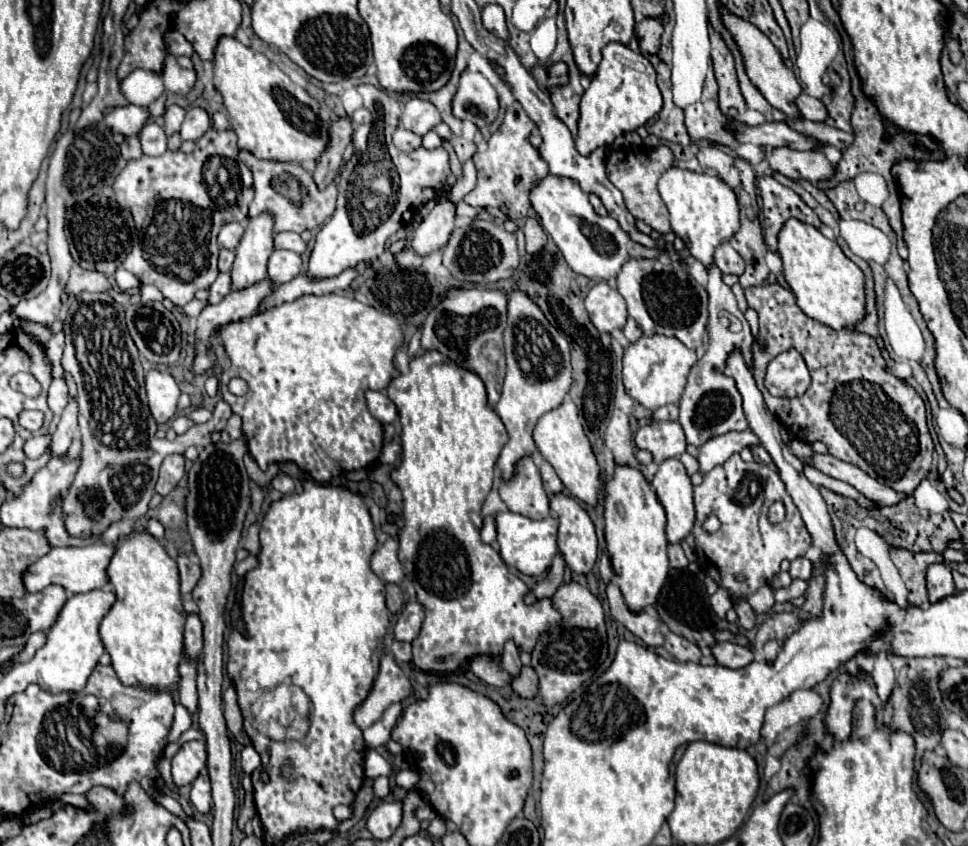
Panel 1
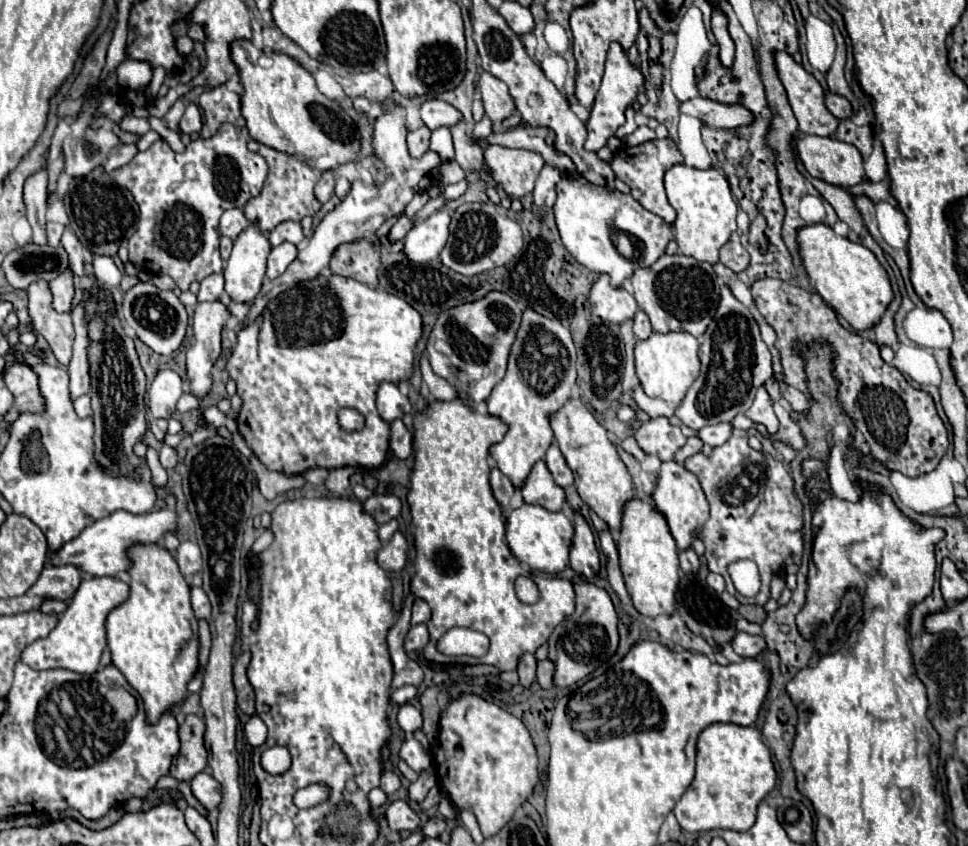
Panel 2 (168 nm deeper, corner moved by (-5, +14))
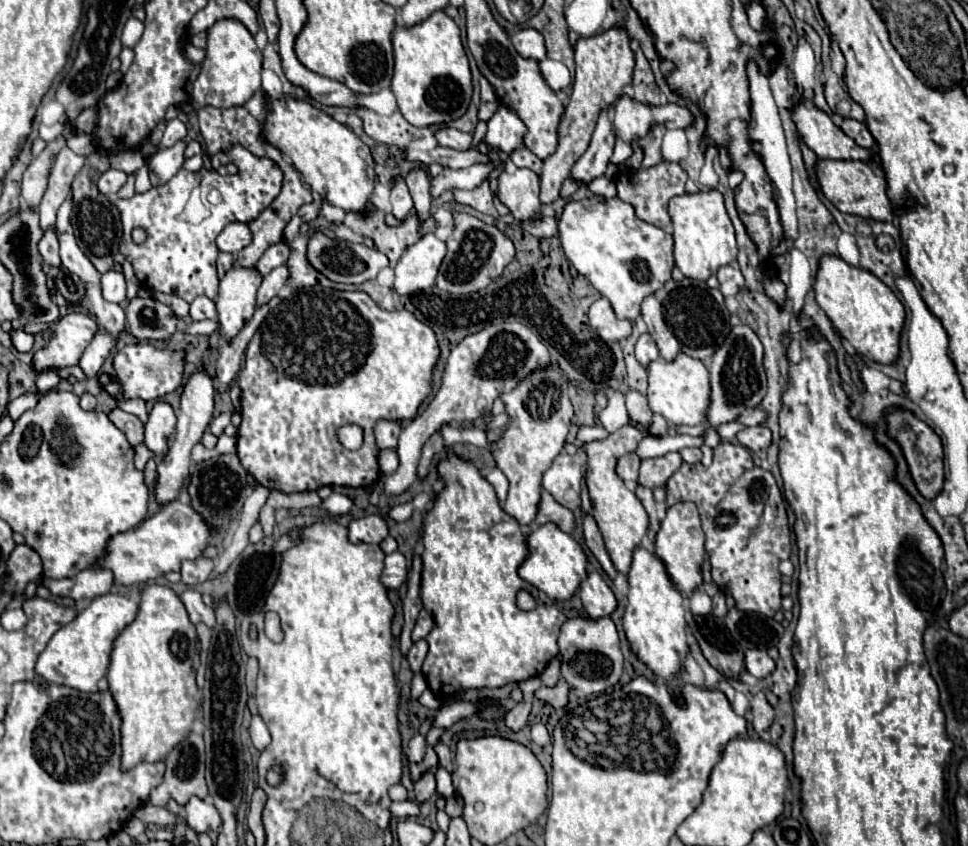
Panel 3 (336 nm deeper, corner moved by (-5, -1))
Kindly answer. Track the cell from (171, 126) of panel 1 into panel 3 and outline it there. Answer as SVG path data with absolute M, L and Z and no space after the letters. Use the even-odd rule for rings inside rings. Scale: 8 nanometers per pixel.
M173 119L167 123L165 127L165 133L163 133L163 139L161 139L161 145L163 147L173 147L177 141L185 139L187 137L187 127L183 121L179 119Z

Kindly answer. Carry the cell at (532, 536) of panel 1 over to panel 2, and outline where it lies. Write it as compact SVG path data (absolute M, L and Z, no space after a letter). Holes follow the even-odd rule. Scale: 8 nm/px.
M523 504L515 508L507 518L507 544L511 552L533 570L541 572L561 572L569 562L569 546L573 538L573 524L563 512L549 512L541 506Z

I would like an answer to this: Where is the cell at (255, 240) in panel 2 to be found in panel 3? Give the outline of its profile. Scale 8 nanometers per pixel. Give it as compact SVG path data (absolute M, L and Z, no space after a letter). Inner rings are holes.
M231 267L219 283L217 313L219 333L225 341L231 341L255 313L255 293L261 285L257 269Z

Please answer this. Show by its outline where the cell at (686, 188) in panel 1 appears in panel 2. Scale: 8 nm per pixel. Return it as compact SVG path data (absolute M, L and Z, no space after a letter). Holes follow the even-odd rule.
M675 164L665 172L665 190L671 206L677 212L673 228L679 252L695 260L717 264L719 248L729 240L731 232L737 230L739 208L731 194L727 178L723 178L715 168L697 170L687 164Z

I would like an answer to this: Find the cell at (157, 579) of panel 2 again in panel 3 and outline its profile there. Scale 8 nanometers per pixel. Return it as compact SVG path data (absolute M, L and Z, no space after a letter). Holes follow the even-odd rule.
M161 585L143 589L137 619L117 635L107 673L109 691L121 715L123 771L133 769L141 761L163 761L169 751L191 733L197 703L197 657L195 625L189 621L175 591Z

